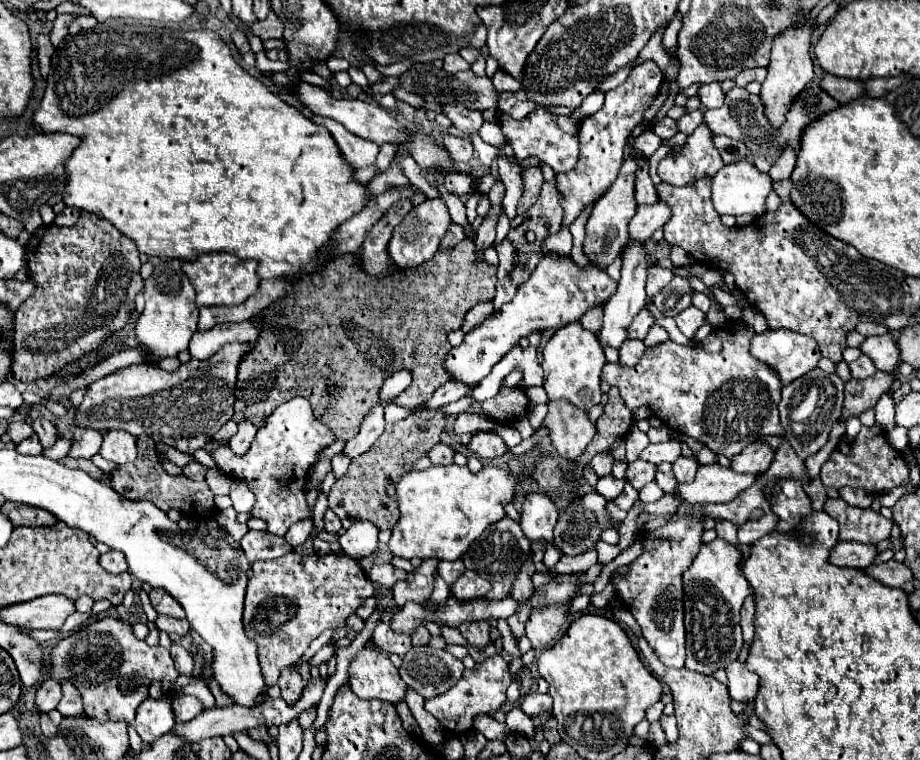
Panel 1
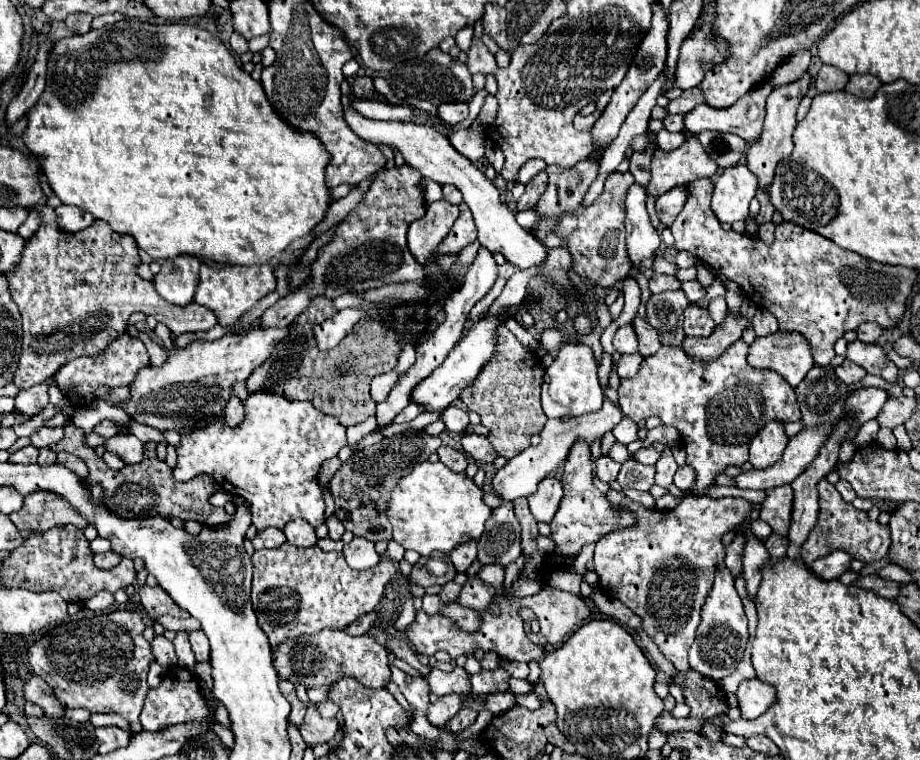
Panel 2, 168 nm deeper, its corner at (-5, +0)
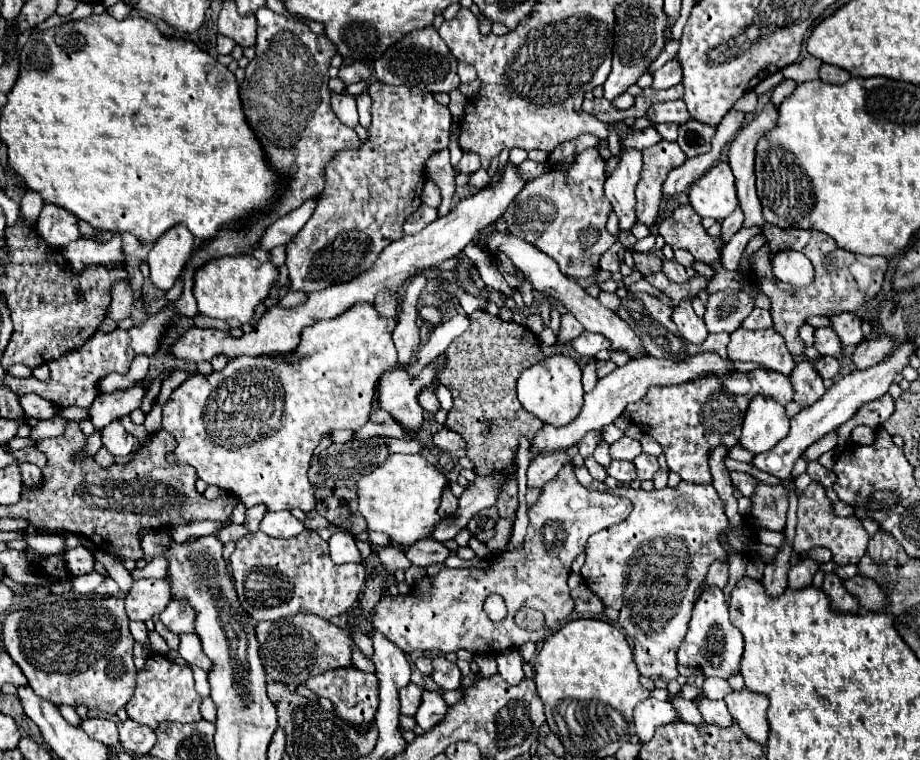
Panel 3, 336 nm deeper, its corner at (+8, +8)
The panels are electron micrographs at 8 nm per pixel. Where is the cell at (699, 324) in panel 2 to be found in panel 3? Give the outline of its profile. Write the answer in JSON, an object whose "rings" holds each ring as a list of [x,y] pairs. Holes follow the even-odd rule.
{"rings":[[[684,302],[684,306],[674,308],[672,320],[676,322],[680,334],[682,334],[688,342],[692,342],[692,344],[702,344],[702,342],[706,340],[706,336],[708,336],[706,324],[704,324],[704,320],[700,320],[700,318],[694,314],[690,302]]]}

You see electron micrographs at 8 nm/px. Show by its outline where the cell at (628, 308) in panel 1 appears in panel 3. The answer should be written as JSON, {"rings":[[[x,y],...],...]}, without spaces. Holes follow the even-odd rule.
{"rings":[[[624,148],[620,152],[620,162],[616,170],[606,178],[606,198],[610,200],[614,212],[620,218],[620,228],[630,230],[636,224],[634,218],[634,188],[640,180],[642,170],[642,154],[640,150]]]}

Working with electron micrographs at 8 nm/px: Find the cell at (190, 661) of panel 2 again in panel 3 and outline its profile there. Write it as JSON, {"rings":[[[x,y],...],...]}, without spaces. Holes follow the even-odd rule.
{"rings":[[[170,600],[170,604],[166,606],[166,610],[160,614],[160,620],[174,634],[194,632],[196,612],[194,612],[194,608],[190,604],[186,604],[182,600]]]}

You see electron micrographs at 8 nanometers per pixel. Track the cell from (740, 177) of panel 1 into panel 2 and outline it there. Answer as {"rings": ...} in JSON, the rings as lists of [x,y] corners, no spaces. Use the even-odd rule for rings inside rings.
{"rings":[[[745,164],[725,168],[715,184],[711,210],[719,222],[733,224],[735,220],[745,220],[749,216],[749,202],[757,188],[759,178]]]}

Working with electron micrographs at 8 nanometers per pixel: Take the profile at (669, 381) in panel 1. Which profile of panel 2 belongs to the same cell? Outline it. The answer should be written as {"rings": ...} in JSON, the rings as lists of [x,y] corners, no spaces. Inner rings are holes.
{"rings":[[[739,340],[719,358],[699,362],[689,358],[677,346],[663,346],[657,354],[641,362],[633,378],[621,378],[619,404],[625,416],[639,422],[641,418],[659,416],[663,424],[675,426],[683,436],[687,464],[695,468],[697,482],[693,492],[703,492],[715,484],[715,476],[727,464],[741,466],[749,458],[751,440],[767,422],[797,422],[793,388],[773,370],[759,370],[747,364],[749,346]]]}

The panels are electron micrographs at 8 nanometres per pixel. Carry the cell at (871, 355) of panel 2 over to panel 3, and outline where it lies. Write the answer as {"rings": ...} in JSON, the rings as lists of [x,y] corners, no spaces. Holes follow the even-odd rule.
{"rings":[[[816,328],[814,330],[814,348],[822,356],[842,356],[842,346],[838,346],[838,336],[832,328]]]}

